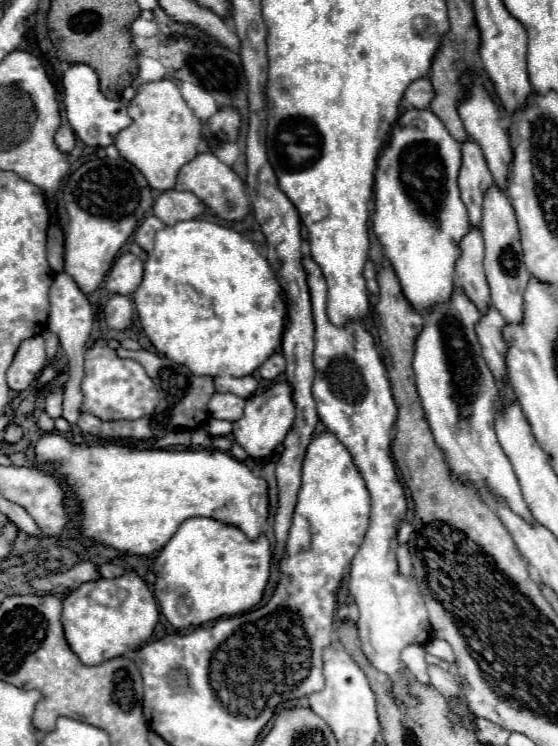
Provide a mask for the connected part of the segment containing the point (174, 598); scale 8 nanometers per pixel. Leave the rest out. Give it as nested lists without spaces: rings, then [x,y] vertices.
[[[189,518],[155,560],[155,598],[175,628],[201,626],[221,616],[247,614],[263,596],[269,568],[271,548],[265,534],[251,540],[237,526],[213,518]]]

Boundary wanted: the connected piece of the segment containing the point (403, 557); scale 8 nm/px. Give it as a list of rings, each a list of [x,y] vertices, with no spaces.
[[[401,544],[397,548],[397,560],[399,560],[401,574],[411,574],[411,556],[409,556],[409,550],[407,550],[407,544]]]

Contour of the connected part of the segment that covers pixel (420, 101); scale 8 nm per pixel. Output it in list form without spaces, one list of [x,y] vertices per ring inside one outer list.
[[[421,78],[421,80],[415,80],[407,92],[405,92],[405,102],[413,108],[427,108],[433,100],[435,92],[433,92],[433,86],[427,78]]]

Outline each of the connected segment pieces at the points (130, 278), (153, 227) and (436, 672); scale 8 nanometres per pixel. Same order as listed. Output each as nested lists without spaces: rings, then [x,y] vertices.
[[[123,254],[107,274],[105,286],[113,294],[131,294],[143,278],[143,262],[133,254]]]
[[[147,216],[141,224],[139,224],[139,228],[137,228],[137,232],[135,232],[135,242],[145,250],[145,252],[151,252],[151,248],[153,248],[153,236],[155,236],[155,232],[157,230],[161,230],[165,224],[157,218],[157,216]]]
[[[429,666],[429,676],[431,676],[431,686],[437,688],[445,698],[459,698],[461,686],[449,672],[445,672],[439,666]]]

